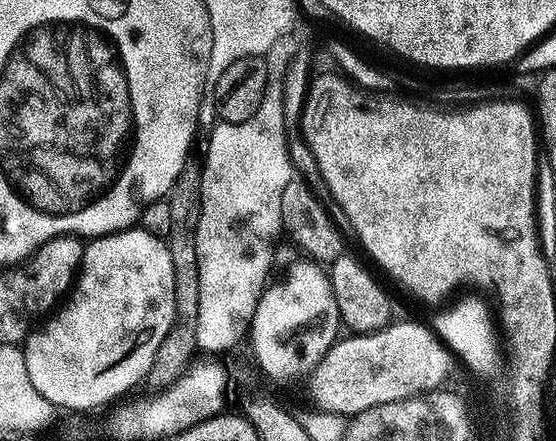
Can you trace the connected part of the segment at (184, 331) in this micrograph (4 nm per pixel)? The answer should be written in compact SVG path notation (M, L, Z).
M185 170L175 181L169 193L167 204L172 215L172 228L167 240L167 249L173 258L173 288L175 290L175 324L169 330L165 342L157 346L157 358L147 371L146 387L152 390L167 389L177 378L191 367L197 356L197 306L201 292L199 267L197 266L197 246L195 245L195 227L199 221L199 182L198 171Z

